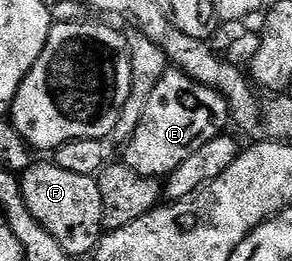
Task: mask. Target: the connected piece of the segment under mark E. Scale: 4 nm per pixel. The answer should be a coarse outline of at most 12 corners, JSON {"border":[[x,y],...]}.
{"border":[[169,69],[122,162],[166,177],[225,134],[219,91]]}

